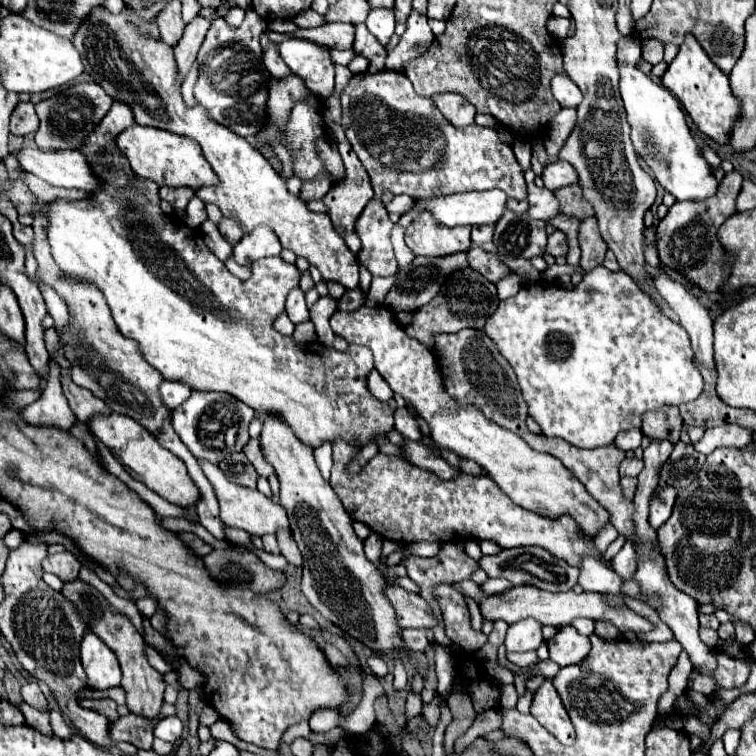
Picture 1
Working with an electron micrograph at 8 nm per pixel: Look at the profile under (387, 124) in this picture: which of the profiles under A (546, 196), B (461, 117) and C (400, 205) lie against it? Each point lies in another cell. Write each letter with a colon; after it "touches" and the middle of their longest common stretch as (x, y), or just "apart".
A: touches (526, 185)
B: touches (454, 124)
C: touches (405, 194)

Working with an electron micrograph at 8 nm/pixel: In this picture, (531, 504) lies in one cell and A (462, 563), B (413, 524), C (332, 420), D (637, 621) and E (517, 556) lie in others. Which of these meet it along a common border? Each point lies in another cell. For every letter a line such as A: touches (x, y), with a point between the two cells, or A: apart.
A: apart
B: touches (533, 511)
C: touches (369, 351)
D: apart
E: apart

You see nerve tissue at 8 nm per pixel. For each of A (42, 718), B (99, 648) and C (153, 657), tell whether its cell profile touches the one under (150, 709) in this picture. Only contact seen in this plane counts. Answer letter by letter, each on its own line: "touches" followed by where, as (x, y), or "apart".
A: apart
B: touches (112, 653)
C: touches (151, 665)

